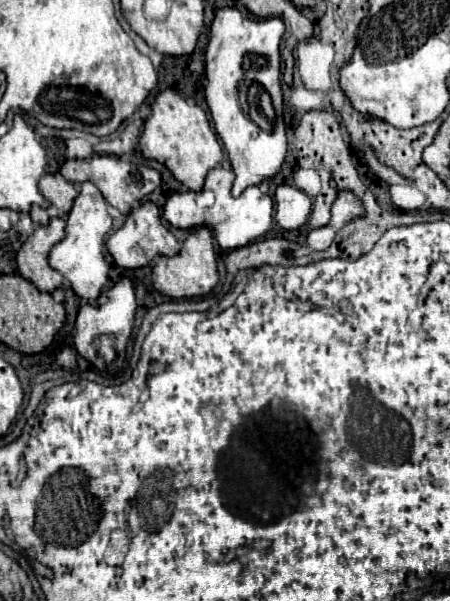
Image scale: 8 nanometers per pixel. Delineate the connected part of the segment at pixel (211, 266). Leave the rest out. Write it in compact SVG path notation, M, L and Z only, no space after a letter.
M208 227L194 229L182 243L180 255L156 257L152 261L152 283L154 283L154 289L158 289L162 295L170 299L190 299L190 297L208 295L218 283L216 255L214 255L214 243L212 243L210 229Z

